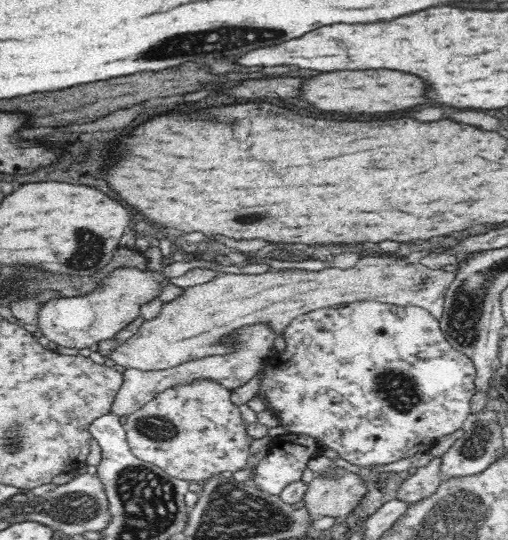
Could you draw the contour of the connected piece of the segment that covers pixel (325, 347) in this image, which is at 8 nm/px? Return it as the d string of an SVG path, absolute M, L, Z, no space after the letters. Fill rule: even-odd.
M374 300L349 303L340 308L322 308L309 311L294 318L283 331L286 348L283 352L273 353L265 361L264 367L256 372L260 379L260 389L255 397L260 398L268 412L278 418L280 427L294 434L304 434L314 437L323 443L330 454L340 457L356 466L384 466L401 459L413 457L416 453L424 453L436 444L436 440L463 429L470 415L470 401L477 393L474 380L476 370L473 361L462 352L454 349L442 333L439 319L436 319L427 309L418 306L397 306L380 303Z

